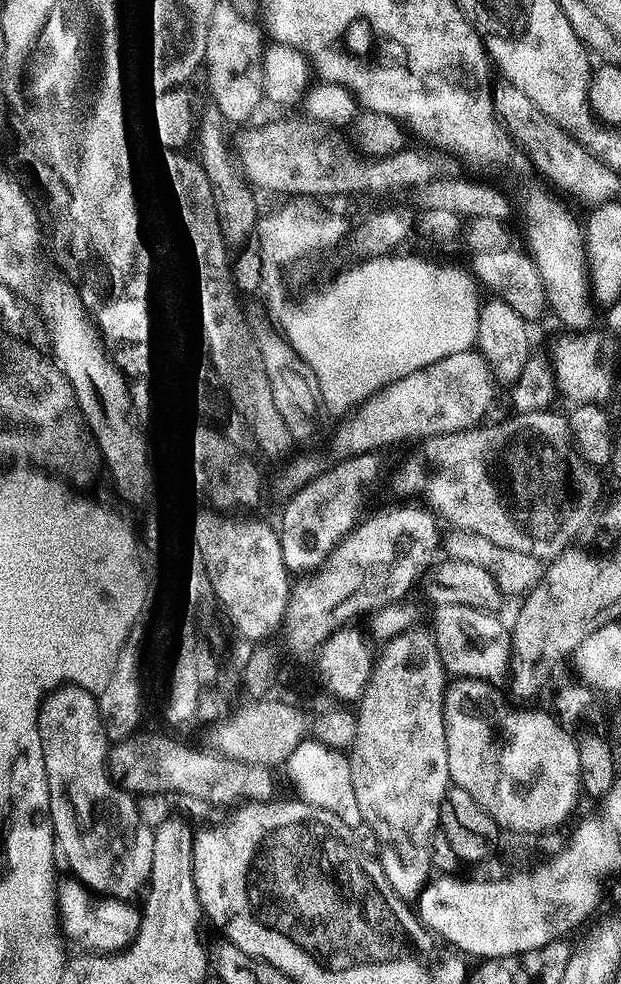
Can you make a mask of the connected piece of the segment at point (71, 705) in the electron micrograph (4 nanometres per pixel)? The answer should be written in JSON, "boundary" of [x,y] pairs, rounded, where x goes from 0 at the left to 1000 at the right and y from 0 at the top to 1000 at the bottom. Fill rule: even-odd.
{"boundary":[[[98,697],[71,708],[69,715],[64,716],[64,725],[61,726],[61,750],[68,754],[68,770],[74,778],[74,795],[77,796],[77,806],[81,807],[81,831],[84,832],[84,842],[90,849],[90,859],[95,869],[103,870],[103,874],[110,877],[110,882],[118,891],[127,894],[130,898],[148,909],[159,909],[167,913],[182,915],[214,914],[213,910],[219,905],[230,903],[238,896],[242,888],[242,880],[248,876],[248,852],[245,851],[246,842],[235,839],[230,829],[225,827],[221,814],[216,812],[214,806],[201,805],[185,793],[180,792],[180,786],[174,783],[174,766],[177,763],[177,753],[167,745],[167,739],[161,733],[161,723],[155,716],[155,707],[143,700],[126,699],[121,697]]]}

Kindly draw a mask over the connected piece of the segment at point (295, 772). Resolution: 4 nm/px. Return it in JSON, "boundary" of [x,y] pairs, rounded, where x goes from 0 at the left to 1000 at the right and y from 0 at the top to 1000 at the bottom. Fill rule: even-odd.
{"boundary":[[[490,750],[465,767],[457,780],[481,808],[499,818],[517,819],[551,832],[554,839],[573,843],[586,835],[573,813],[562,769],[549,762],[514,754],[507,750]]]}

